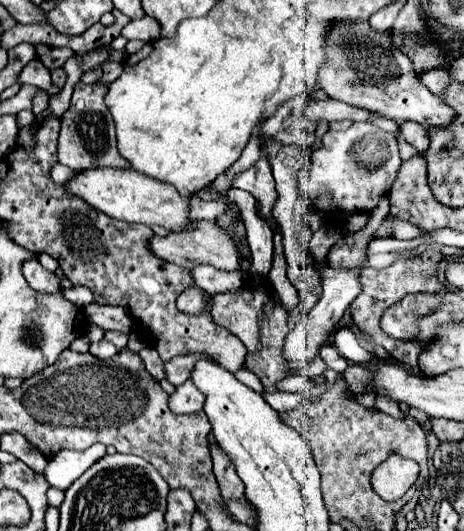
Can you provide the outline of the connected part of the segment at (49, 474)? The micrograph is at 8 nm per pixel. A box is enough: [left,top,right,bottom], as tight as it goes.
[43,444,105,490]

